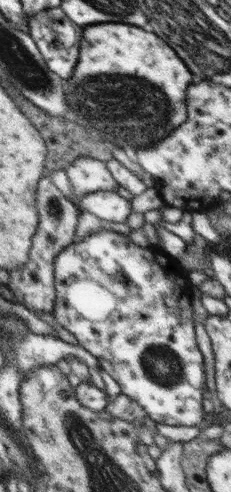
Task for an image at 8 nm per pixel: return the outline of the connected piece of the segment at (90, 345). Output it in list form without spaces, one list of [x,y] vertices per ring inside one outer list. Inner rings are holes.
[[[98,230],[96,234],[88,234],[80,242],[70,243],[55,258],[54,268],[54,289],[56,289],[56,298],[52,310],[56,321],[60,326],[66,328],[72,333],[80,347],[83,347],[89,354],[92,354],[99,363],[101,369],[110,375],[120,388],[122,393],[132,398],[156,423],[167,424],[170,426],[194,426],[200,424],[204,419],[202,400],[206,391],[205,365],[203,355],[201,354],[196,342],[194,329],[194,314],[191,299],[192,284],[189,281],[188,271],[183,268],[181,263],[172,258],[159,247],[141,247],[134,244],[128,236],[111,230]]]

